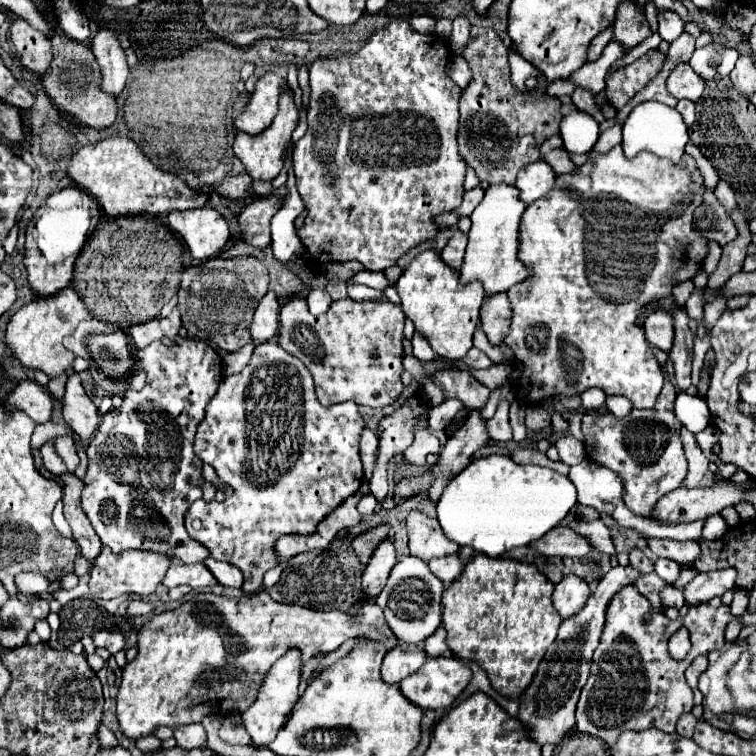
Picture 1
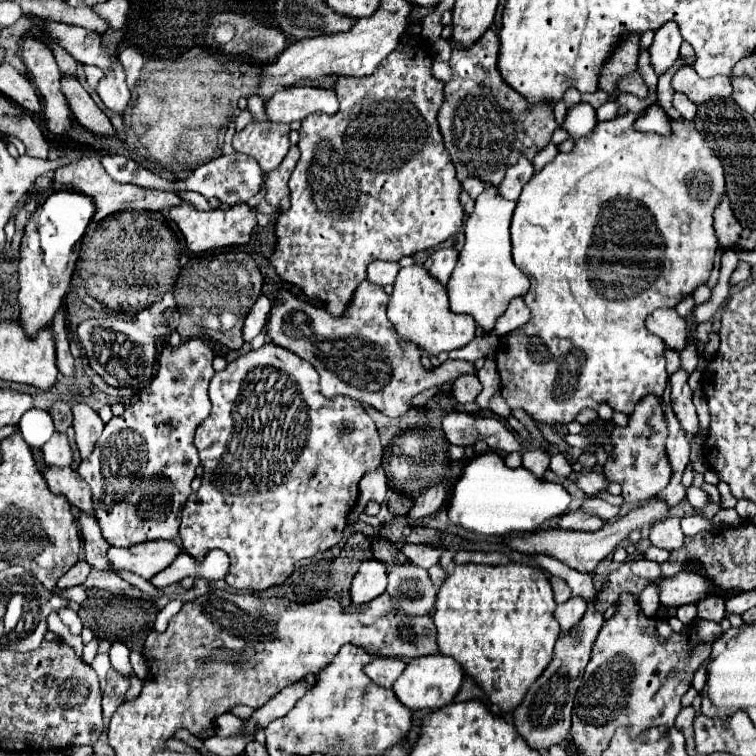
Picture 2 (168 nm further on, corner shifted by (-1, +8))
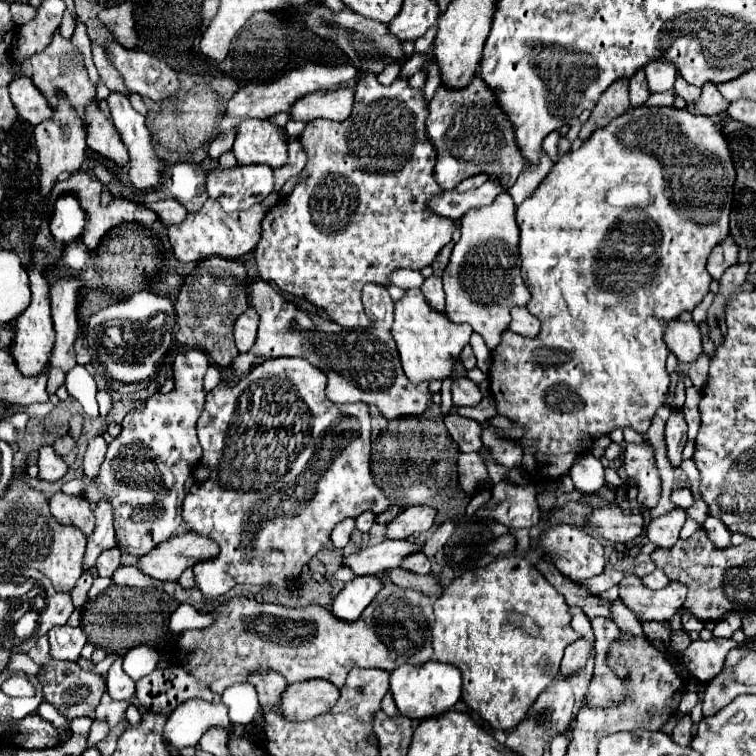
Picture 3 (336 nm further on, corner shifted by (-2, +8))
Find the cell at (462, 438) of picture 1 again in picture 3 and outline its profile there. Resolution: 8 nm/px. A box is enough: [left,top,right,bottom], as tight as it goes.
[384,505,436,539]

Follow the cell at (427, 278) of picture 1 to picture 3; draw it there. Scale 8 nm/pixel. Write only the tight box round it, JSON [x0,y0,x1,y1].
[392,289,472,383]

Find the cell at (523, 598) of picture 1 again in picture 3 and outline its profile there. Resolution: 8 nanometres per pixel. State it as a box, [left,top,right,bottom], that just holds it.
[432,555,574,731]

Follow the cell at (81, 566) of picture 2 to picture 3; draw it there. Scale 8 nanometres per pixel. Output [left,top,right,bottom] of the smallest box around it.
[70,573,94,609]

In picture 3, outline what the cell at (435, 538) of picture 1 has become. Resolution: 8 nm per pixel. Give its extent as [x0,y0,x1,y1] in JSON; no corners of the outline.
[398,551,430,575]

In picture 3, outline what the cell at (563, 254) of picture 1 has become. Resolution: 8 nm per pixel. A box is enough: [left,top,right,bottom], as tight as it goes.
[488,105,736,481]

